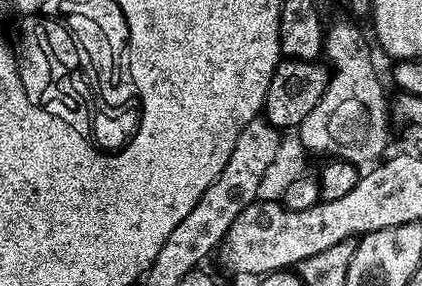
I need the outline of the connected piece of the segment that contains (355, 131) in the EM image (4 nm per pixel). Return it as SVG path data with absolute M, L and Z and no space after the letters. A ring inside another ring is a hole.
M348 17L329 22L325 31L324 57L331 67L329 83L315 108L303 116L295 133L301 138L306 151L329 154L330 159L341 158L345 162L373 164L386 153L389 146L391 106L385 102L385 90L369 51L365 34Z

